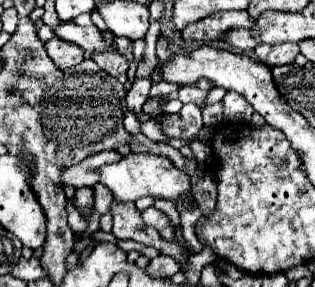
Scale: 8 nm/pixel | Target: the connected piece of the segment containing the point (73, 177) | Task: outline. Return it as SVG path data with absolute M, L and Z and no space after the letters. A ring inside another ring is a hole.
M114 150L100 152L96 156L88 156L88 160L82 160L80 164L62 170L62 184L64 186L70 184L74 188L80 188L80 186L90 186L92 188L98 182L98 174L94 170L112 162L112 160L118 160L118 158L120 158L120 154L114 152Z

